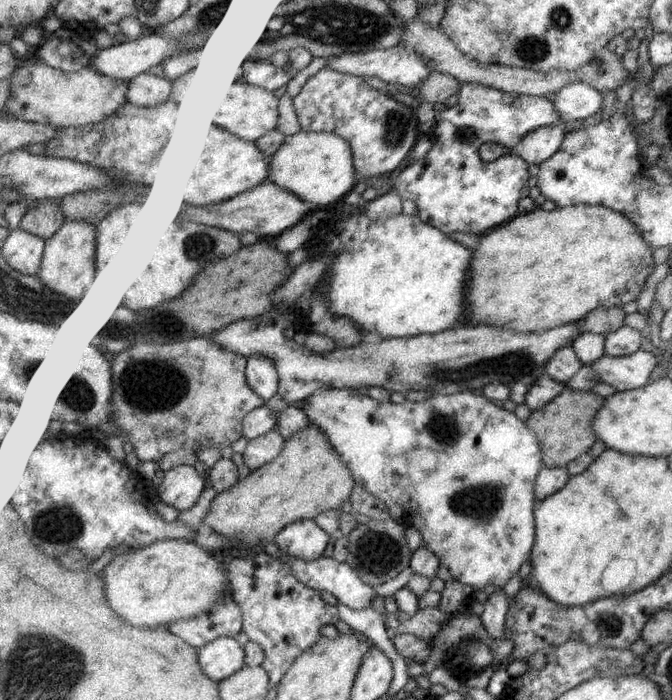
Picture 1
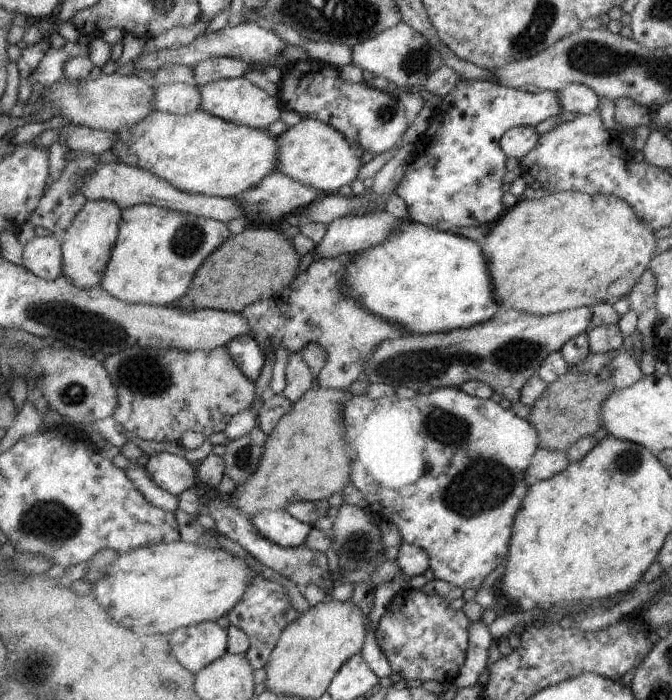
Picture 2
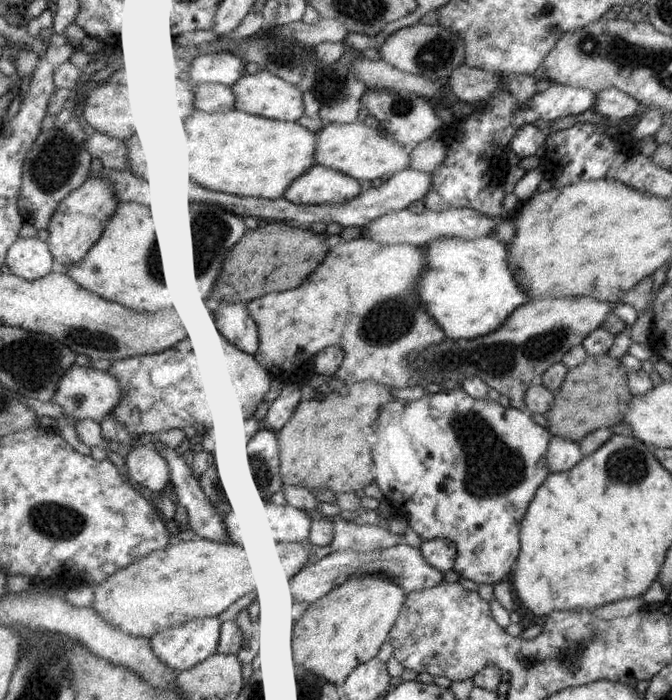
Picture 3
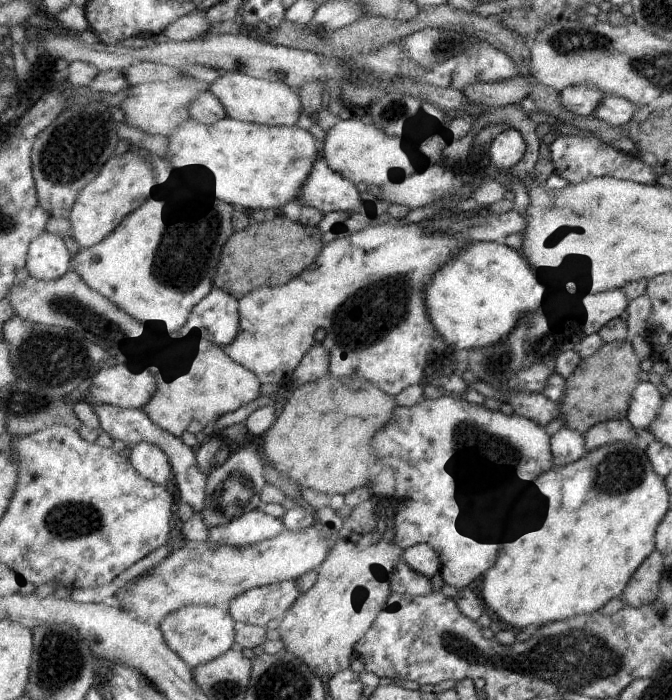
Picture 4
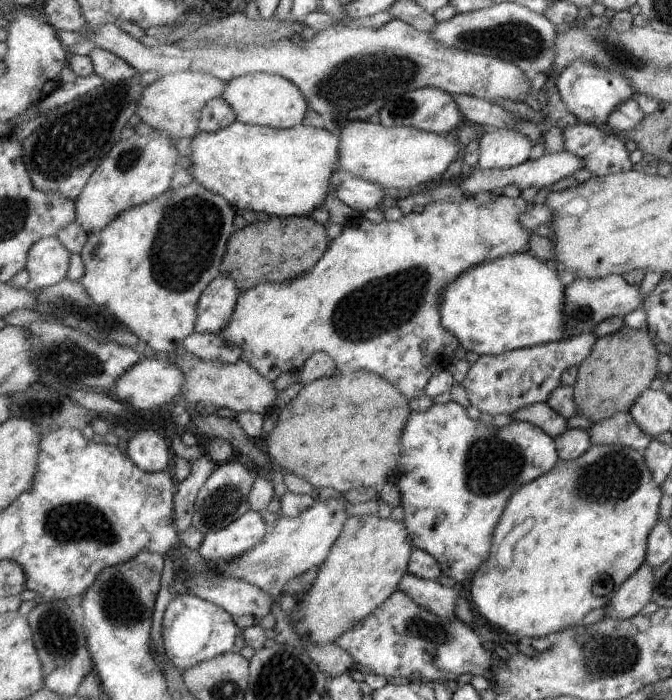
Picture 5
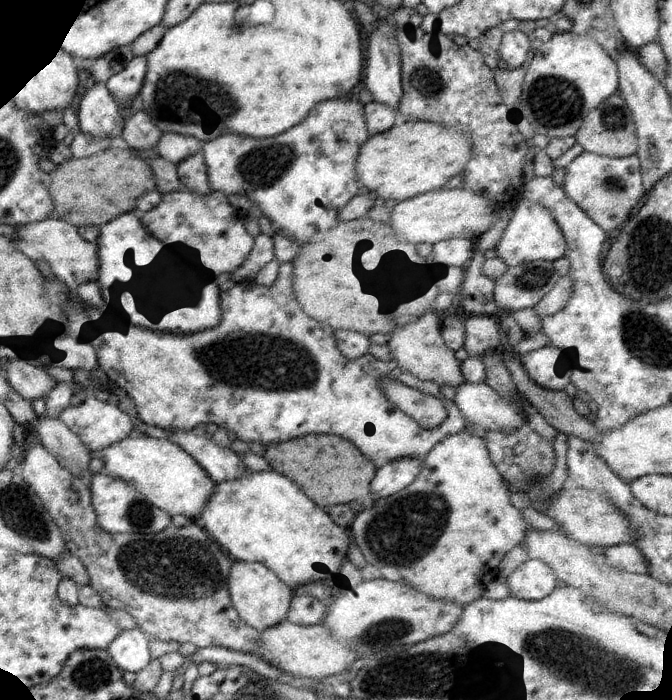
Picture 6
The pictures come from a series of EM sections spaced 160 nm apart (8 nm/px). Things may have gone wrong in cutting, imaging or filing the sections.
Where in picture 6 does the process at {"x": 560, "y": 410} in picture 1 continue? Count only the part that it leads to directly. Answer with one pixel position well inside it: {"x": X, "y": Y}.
{"x": 87, "y": 190}

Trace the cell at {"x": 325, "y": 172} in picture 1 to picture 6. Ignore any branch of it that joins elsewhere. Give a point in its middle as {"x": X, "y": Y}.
{"x": 169, "y": 477}

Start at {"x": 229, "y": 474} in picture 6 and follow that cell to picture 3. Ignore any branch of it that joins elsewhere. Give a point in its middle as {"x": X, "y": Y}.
{"x": 318, "y": 185}

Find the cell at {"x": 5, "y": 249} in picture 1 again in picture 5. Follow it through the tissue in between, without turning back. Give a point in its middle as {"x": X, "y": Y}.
{"x": 49, "y": 261}

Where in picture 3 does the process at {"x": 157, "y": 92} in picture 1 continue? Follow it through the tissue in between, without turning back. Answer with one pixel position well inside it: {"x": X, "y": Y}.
{"x": 215, "y": 97}

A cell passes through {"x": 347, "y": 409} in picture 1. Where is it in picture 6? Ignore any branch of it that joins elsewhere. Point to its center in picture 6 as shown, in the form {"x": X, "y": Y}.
{"x": 301, "y": 179}

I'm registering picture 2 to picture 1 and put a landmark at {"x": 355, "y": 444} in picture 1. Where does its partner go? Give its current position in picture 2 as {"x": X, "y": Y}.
{"x": 345, "y": 439}

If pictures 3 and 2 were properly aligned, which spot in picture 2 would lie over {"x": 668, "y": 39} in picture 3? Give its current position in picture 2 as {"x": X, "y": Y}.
{"x": 648, "y": 42}

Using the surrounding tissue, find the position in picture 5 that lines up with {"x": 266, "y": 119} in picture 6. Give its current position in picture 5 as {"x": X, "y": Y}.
{"x": 519, "y": 508}

